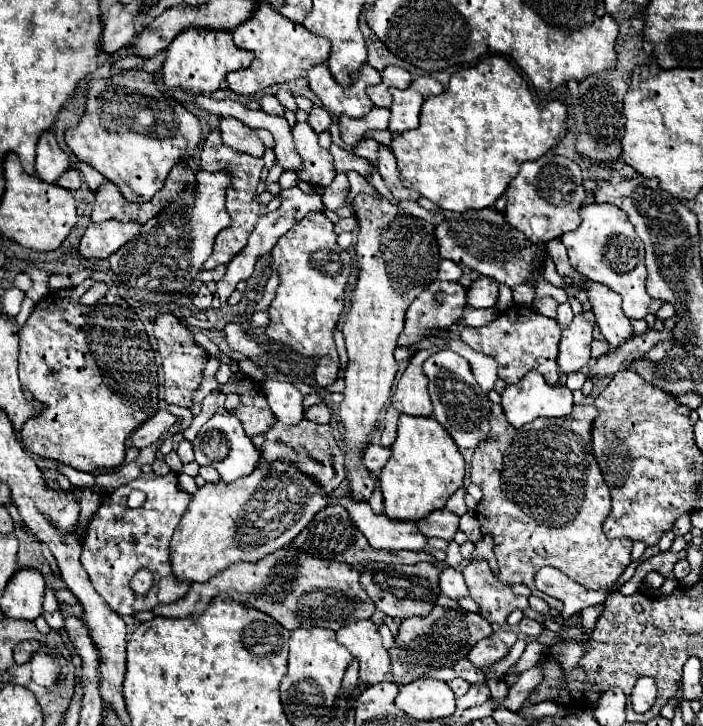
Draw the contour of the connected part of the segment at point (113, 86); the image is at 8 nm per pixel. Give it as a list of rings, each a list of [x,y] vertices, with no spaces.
[[[125,70],[107,80],[93,80],[87,84],[85,112],[77,128],[65,132],[67,146],[79,160],[89,162],[107,180],[115,182],[127,200],[151,200],[155,192],[163,188],[169,170],[189,156],[201,140],[201,126],[197,118],[183,104],[175,102],[175,106],[167,106],[167,102],[167,94],[155,88],[153,76],[145,70]]]

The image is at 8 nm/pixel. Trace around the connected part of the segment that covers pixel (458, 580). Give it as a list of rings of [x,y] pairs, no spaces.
[[[447,566],[447,568],[441,570],[441,574],[439,574],[439,588],[441,588],[441,592],[443,592],[445,596],[449,596],[449,598],[453,598],[453,600],[469,594],[461,572],[455,570],[455,568],[451,568],[451,566]]]

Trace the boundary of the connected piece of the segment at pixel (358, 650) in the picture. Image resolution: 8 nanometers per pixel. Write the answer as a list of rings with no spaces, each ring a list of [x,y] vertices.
[[[359,620],[337,630],[337,642],[343,644],[355,658],[359,658],[359,680],[365,686],[383,682],[389,668],[387,650],[383,650],[377,626],[371,620]]]

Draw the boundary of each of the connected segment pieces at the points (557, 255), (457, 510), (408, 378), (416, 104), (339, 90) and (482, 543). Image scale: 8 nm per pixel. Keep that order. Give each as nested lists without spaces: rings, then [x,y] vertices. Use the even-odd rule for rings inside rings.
[[[549,240],[549,244],[545,244],[545,256],[555,262],[557,272],[559,272],[561,276],[571,276],[571,278],[581,286],[581,290],[583,290],[583,280],[585,280],[585,276],[579,274],[577,270],[573,270],[573,266],[569,264],[569,256],[567,256],[565,246],[561,244],[561,240]]]
[[[459,488],[459,490],[447,500],[447,506],[445,506],[445,508],[451,510],[453,514],[457,514],[457,516],[463,516],[465,512],[469,512],[469,508],[467,508],[467,504],[465,504],[465,490]]]
[[[439,348],[421,350],[417,352],[411,360],[405,372],[399,378],[399,384],[395,388],[395,394],[391,398],[391,404],[385,412],[385,428],[381,434],[381,444],[391,446],[395,440],[397,432],[397,418],[401,412],[411,414],[411,416],[431,416],[431,402],[429,402],[429,392],[427,392],[427,380],[421,370],[421,364],[439,351]]]
[[[431,74],[419,76],[409,84],[409,88],[399,90],[391,88],[393,94],[393,104],[391,104],[391,120],[389,120],[389,130],[393,132],[405,132],[411,128],[419,126],[419,110],[421,104],[431,96],[431,94],[441,94],[443,86],[437,78]]]
[[[317,64],[309,68],[307,80],[309,80],[311,90],[319,96],[319,100],[331,114],[335,116],[345,114],[351,118],[361,118],[373,106],[365,88],[369,84],[377,84],[381,80],[381,72],[377,72],[375,68],[369,68],[369,64],[363,64],[357,80],[343,88],[337,84],[337,80],[333,80],[327,64]]]
[[[486,536],[476,543],[472,557],[474,559],[483,558],[487,560],[491,570],[493,570],[495,574],[498,574],[498,565],[493,553],[493,540],[490,536]]]

